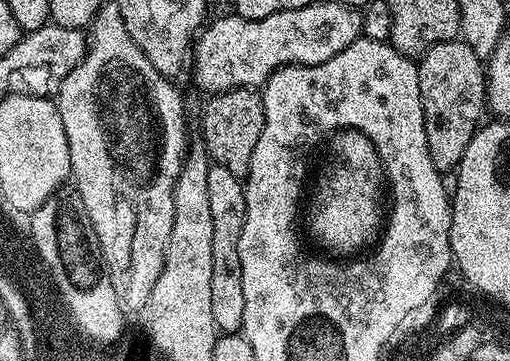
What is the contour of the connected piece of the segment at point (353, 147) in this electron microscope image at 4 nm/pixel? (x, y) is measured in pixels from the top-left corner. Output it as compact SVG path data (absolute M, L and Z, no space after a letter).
M338 131L332 136L331 142L333 142L333 155L341 163L335 164L326 173L321 188L313 195L313 204L309 207L309 231L319 246L326 247L329 250L326 252L337 257L353 257L364 252L382 234L383 220L387 215L386 208L384 206L381 208L383 168L375 145L363 133Z

